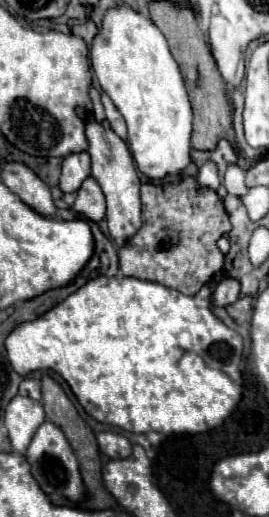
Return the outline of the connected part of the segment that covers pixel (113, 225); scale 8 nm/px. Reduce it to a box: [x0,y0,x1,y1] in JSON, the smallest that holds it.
[86,121,142,247]

